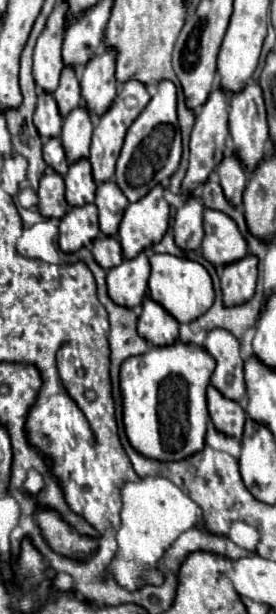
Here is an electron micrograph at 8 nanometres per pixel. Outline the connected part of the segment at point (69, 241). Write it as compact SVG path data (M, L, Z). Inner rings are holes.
M73 207L59 223L59 247L63 253L75 253L99 237L97 207Z

